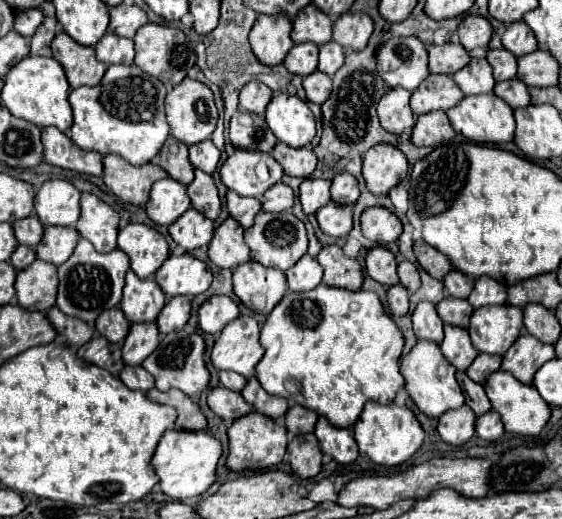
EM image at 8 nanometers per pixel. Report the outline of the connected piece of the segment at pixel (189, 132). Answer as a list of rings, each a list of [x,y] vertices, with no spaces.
[[[184,78],[178,86],[174,86],[166,94],[166,120],[170,126],[170,136],[184,142],[186,146],[192,146],[210,138],[218,120],[218,112],[216,112],[210,88],[206,84],[200,84],[198,80]]]

